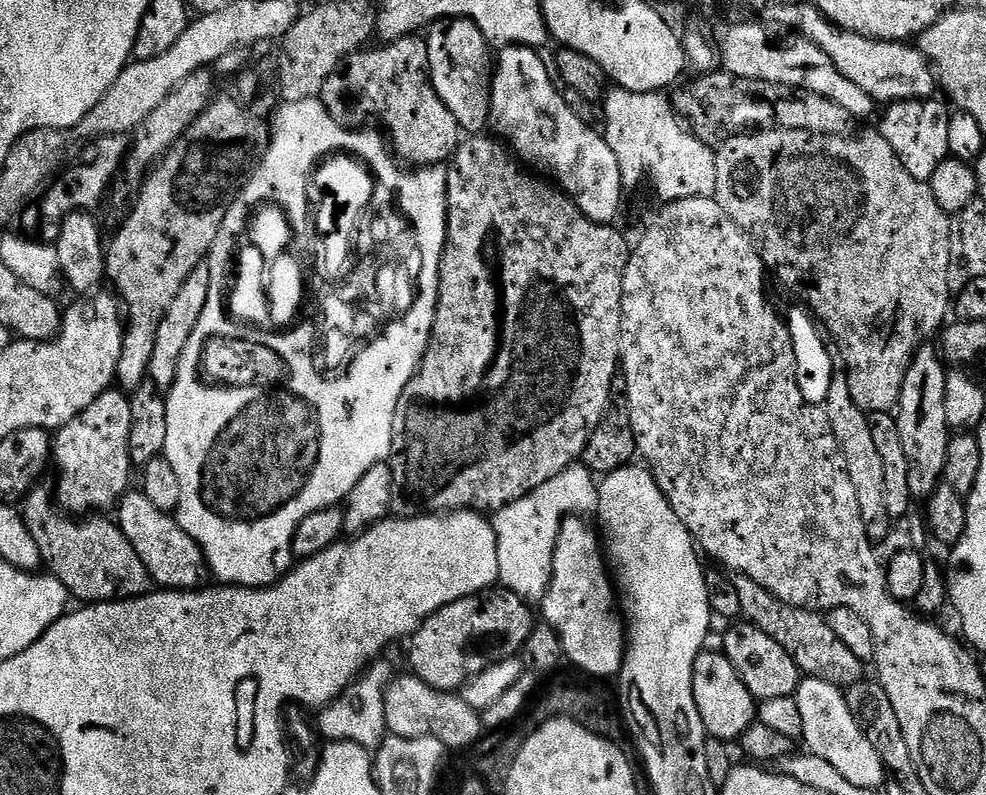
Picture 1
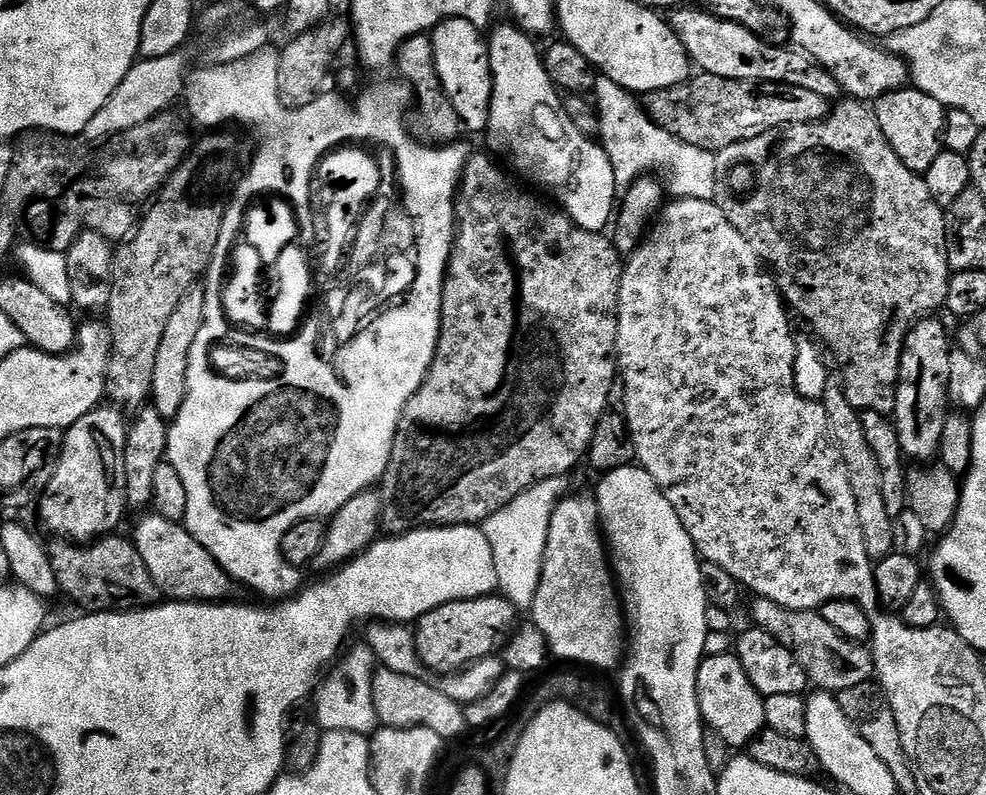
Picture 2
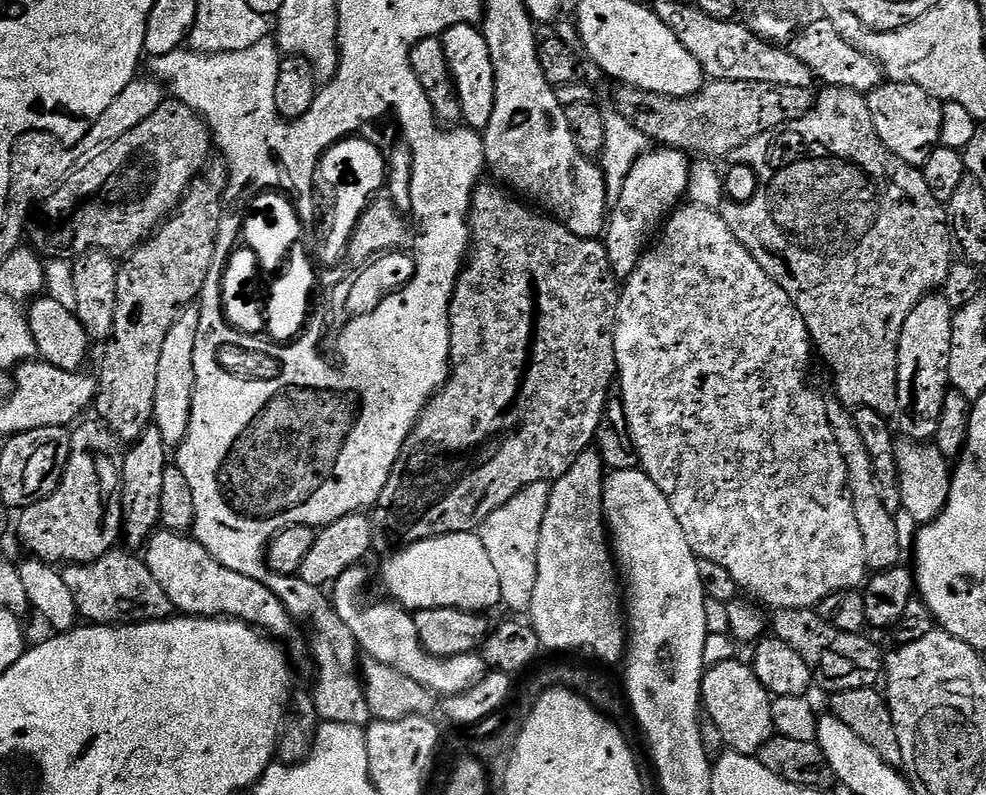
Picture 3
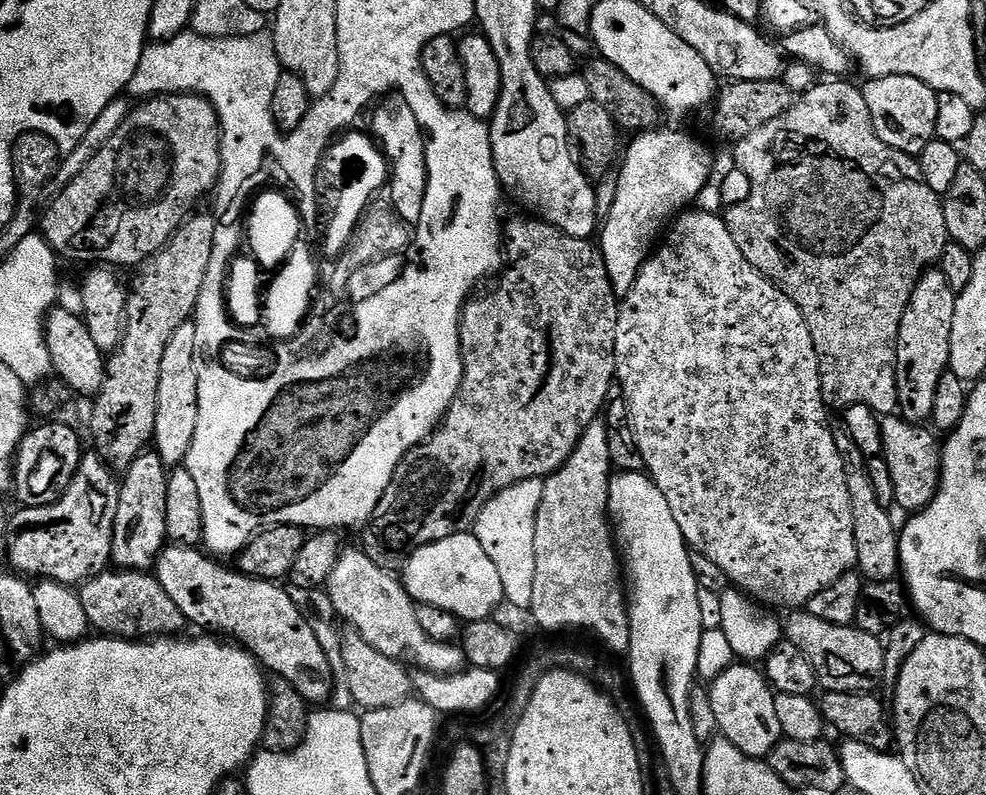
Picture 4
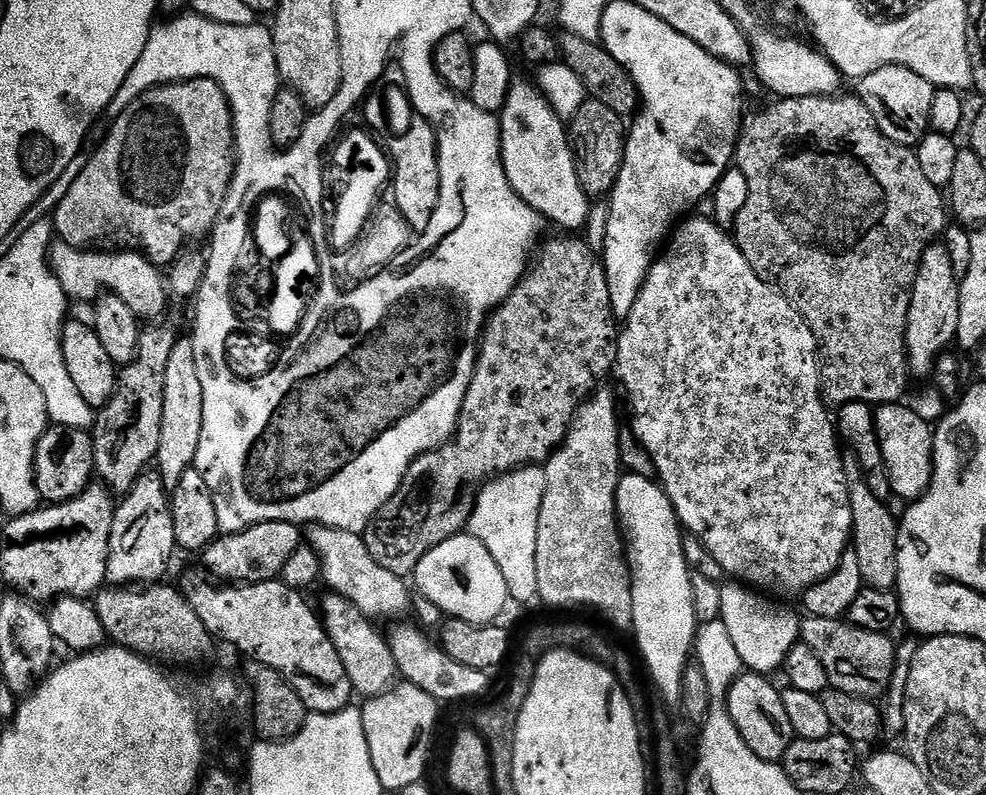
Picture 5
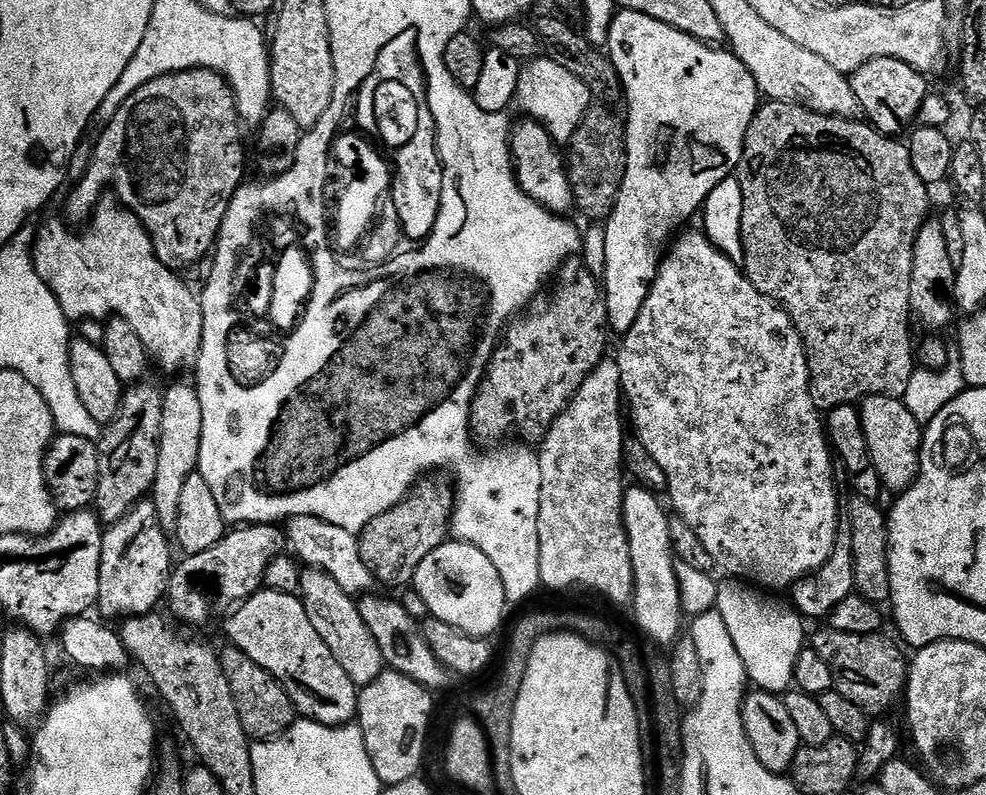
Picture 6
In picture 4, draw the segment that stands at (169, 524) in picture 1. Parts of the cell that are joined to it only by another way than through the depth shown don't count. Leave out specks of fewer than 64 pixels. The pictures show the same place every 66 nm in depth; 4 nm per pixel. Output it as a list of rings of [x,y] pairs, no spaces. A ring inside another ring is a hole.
[[[169,543],[155,562],[154,575],[162,590],[170,594],[174,606],[182,610],[185,621],[189,625],[197,624],[200,627],[197,629],[231,638],[240,647],[247,648],[269,673],[276,672],[272,674],[290,682],[290,686],[294,686],[296,693],[303,700],[307,700],[309,705],[323,705],[325,703],[323,700],[333,695],[334,673],[332,664],[328,660],[328,651],[324,649],[322,642],[318,642],[318,634],[312,629],[312,623],[308,621],[305,609],[298,607],[292,601],[292,592],[287,587],[280,588],[284,586],[270,580],[246,576],[235,567],[227,568],[224,564],[227,563],[213,558],[199,547]]]

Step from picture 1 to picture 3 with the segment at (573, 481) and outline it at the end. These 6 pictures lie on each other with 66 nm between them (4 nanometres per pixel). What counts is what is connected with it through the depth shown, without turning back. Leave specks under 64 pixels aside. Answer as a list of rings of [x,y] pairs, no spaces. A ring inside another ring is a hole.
[[[547,483],[526,486],[503,509],[494,510],[486,522],[486,543],[490,558],[495,560],[500,579],[500,598],[503,607],[529,607],[534,594],[534,582],[538,578],[538,534],[542,530],[542,518],[546,518],[546,506],[550,498]]]

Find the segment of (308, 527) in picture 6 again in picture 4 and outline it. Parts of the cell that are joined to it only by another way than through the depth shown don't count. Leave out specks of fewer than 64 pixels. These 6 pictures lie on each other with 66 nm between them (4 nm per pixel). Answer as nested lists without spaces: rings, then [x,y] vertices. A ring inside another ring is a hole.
[[[345,547],[326,585],[337,617],[353,624],[355,635],[374,646],[378,654],[386,654],[386,658],[413,660],[415,667],[425,672],[447,674],[461,671],[466,664],[463,648],[452,642],[430,638],[430,634],[422,630],[416,613],[416,601],[404,589],[401,577],[392,574],[389,569],[379,568],[359,547]]]

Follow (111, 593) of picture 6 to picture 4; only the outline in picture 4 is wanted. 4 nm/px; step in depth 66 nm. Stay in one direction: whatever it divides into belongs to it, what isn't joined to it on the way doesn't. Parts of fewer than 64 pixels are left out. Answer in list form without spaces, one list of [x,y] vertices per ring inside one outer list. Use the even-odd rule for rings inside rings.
[[[146,450],[120,480],[118,514],[114,518],[111,563],[120,570],[148,572],[169,543],[166,530],[166,486],[169,469],[155,450]]]

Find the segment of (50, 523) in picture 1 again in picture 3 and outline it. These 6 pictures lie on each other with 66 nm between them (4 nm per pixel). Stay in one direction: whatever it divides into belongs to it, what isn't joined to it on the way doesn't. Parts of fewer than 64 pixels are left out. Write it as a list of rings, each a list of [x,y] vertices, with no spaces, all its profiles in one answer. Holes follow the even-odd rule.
[[[113,550],[92,564],[68,564],[63,569],[66,590],[74,594],[76,611],[94,624],[139,624],[146,620],[167,620],[174,609],[154,574],[139,555]]]

